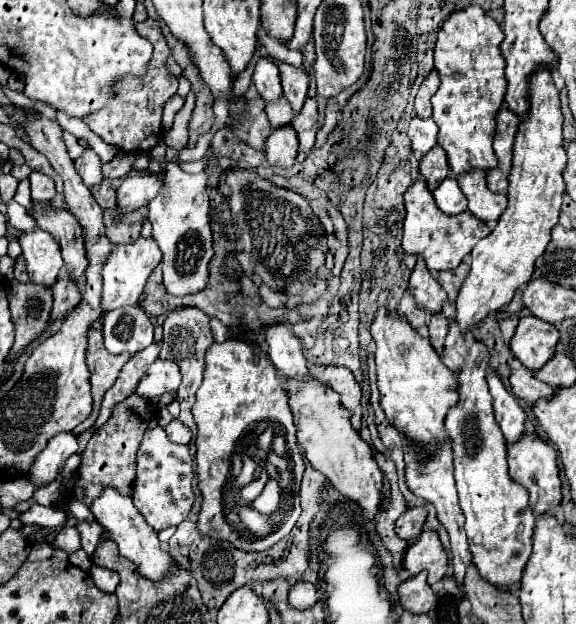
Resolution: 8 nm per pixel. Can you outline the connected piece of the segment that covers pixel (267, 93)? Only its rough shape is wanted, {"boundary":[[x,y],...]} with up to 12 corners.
{"boundary":[[273,58],[255,64],[253,84],[265,100],[281,96],[279,70]]}

